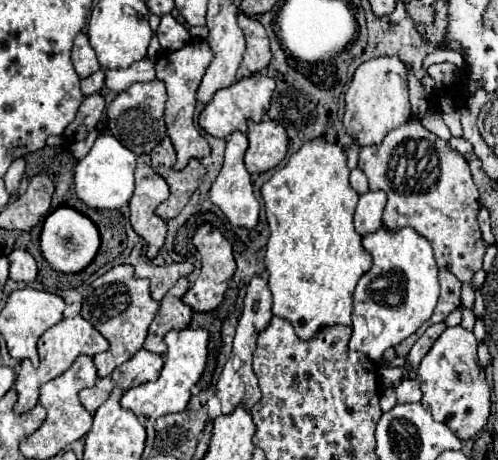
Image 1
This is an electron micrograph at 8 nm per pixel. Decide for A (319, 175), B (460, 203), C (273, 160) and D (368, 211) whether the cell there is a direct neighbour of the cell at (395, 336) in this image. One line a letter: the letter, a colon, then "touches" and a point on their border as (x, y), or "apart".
A: touches (359, 279)
B: touches (419, 235)
C: apart
D: touches (373, 232)

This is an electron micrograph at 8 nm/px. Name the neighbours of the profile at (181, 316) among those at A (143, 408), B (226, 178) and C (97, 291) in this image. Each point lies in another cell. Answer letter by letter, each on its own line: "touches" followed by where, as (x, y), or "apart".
A: touches (166, 333)
B: apart
C: touches (151, 322)

